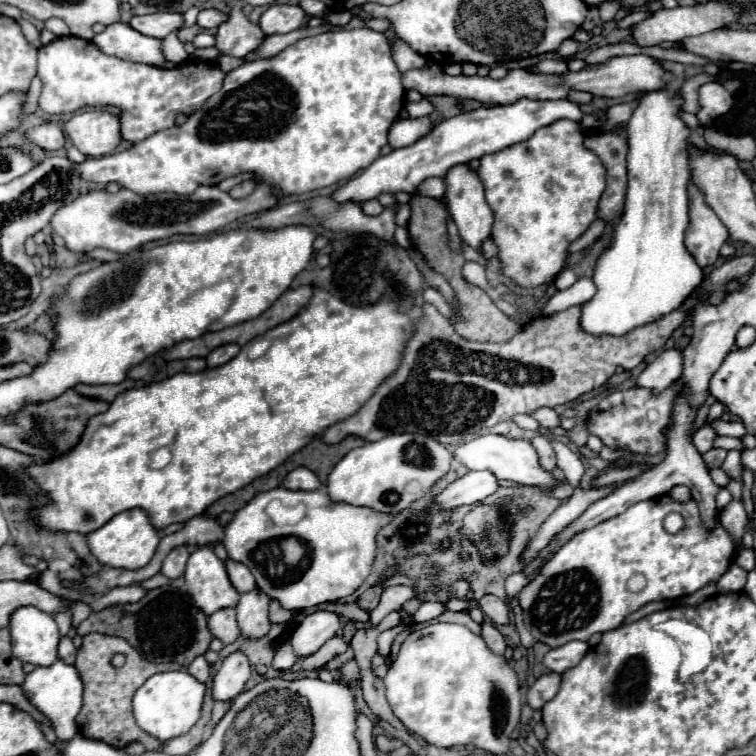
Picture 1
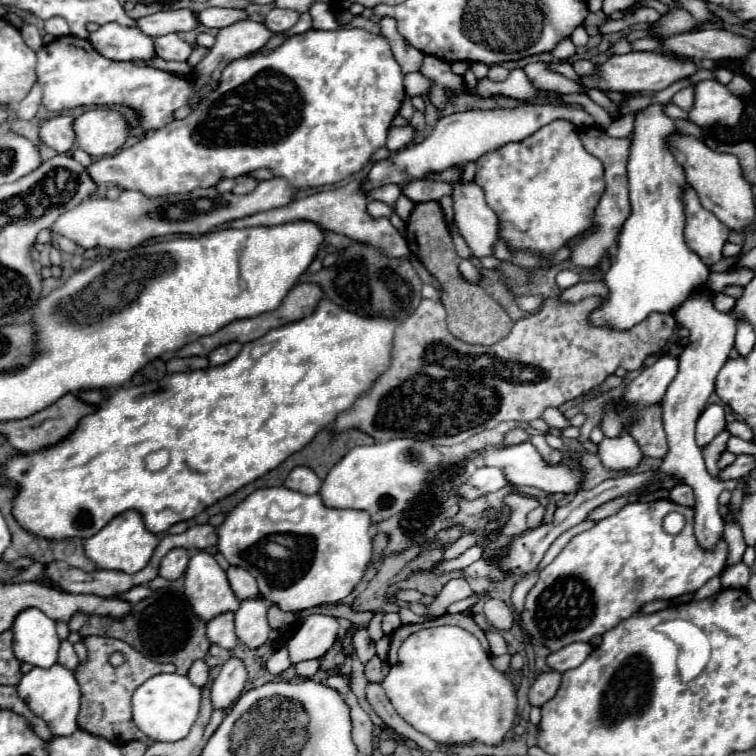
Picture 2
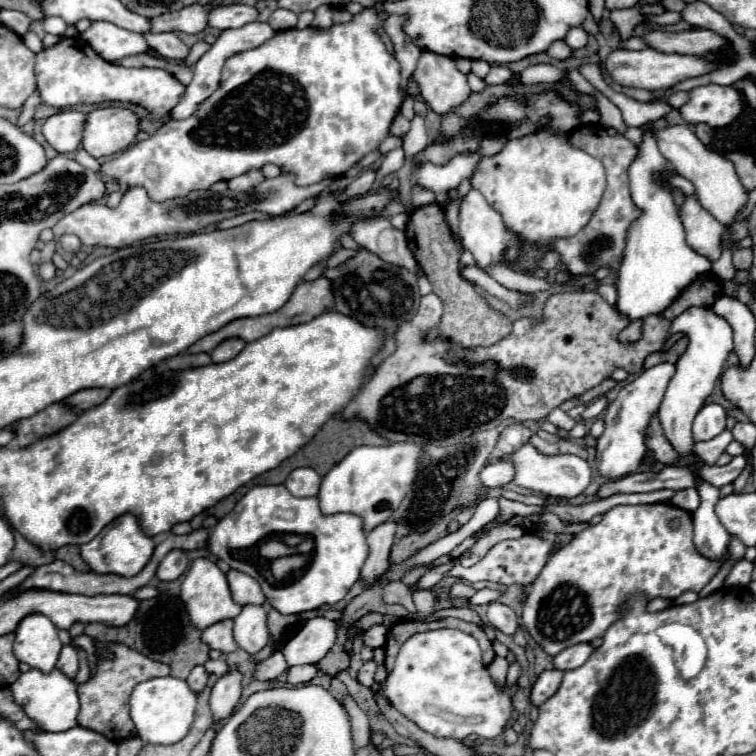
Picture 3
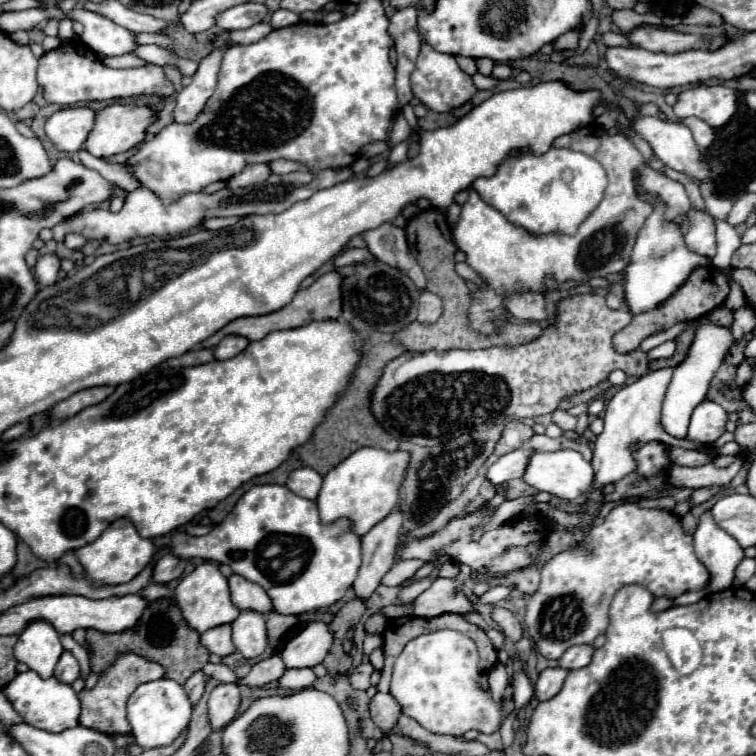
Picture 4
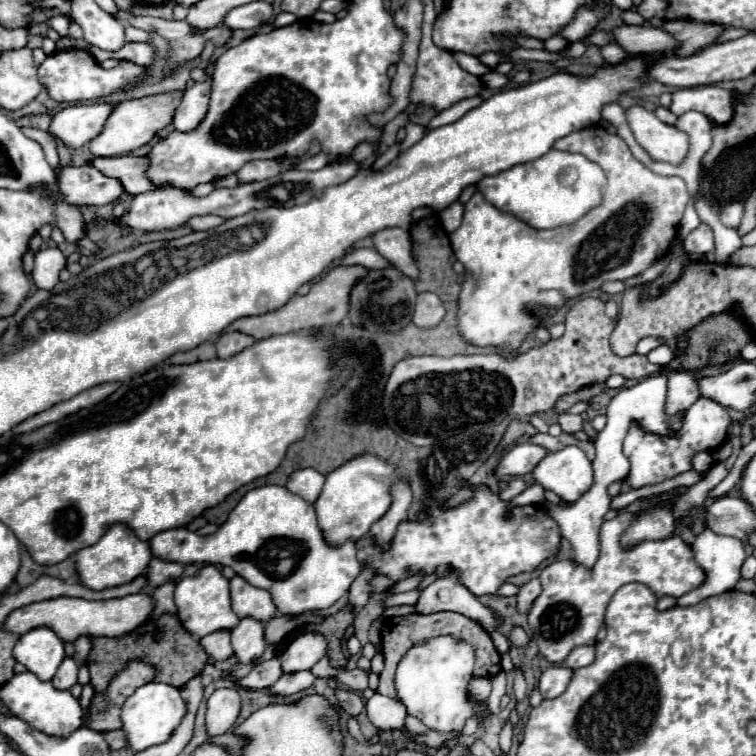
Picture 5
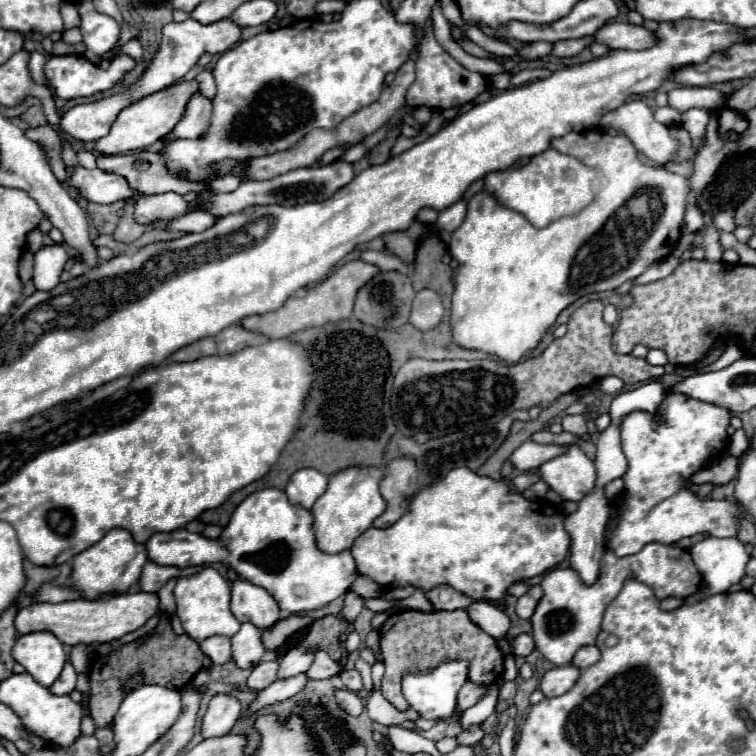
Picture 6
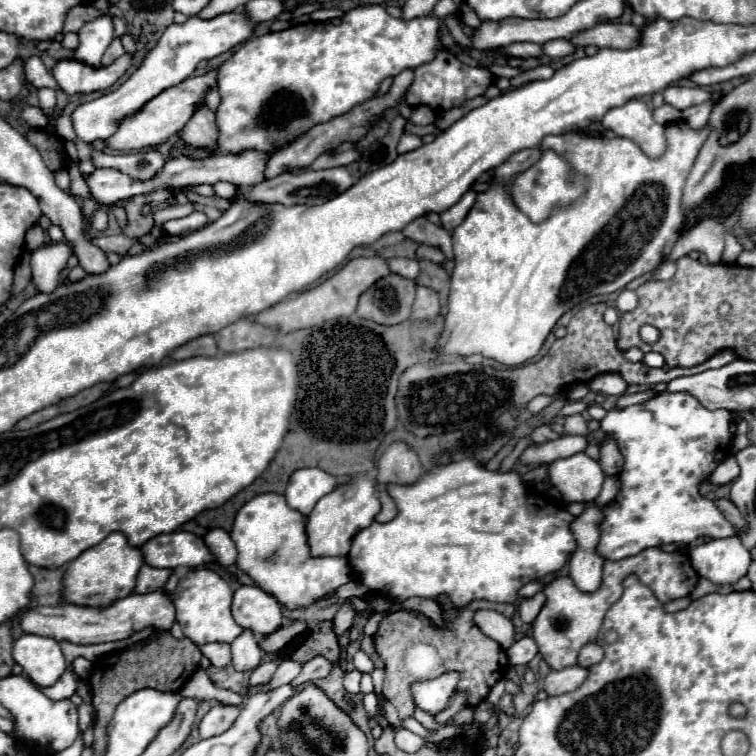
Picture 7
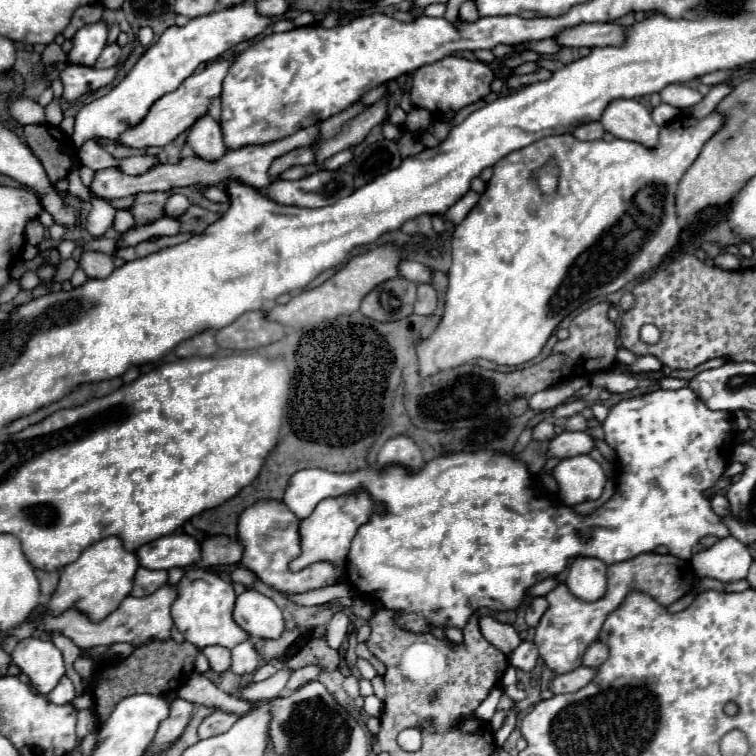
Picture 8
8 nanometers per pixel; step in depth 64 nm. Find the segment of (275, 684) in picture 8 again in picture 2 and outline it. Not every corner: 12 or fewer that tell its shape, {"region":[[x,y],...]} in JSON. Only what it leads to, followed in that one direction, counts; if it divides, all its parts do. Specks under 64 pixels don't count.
{"region":[[312,614],[286,644],[290,662],[322,658],[338,638],[332,616]]}

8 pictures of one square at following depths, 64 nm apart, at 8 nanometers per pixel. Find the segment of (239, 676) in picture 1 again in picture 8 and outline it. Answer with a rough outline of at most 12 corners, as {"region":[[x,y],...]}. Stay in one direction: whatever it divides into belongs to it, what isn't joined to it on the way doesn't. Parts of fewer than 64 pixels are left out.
{"region":[[220,710],[198,728],[198,738],[224,734],[238,718]]}

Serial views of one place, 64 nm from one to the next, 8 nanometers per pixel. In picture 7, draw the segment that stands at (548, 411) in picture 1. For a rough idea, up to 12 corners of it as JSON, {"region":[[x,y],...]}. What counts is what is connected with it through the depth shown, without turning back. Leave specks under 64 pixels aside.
{"region":[[580,414],[568,416],[566,434],[588,434],[586,420]]}

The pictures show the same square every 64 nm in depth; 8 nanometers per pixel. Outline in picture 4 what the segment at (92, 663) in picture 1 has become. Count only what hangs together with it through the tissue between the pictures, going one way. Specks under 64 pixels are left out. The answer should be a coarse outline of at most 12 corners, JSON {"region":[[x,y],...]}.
{"region":[[122,654],[82,690],[80,724],[128,734],[126,700],[164,668]]}

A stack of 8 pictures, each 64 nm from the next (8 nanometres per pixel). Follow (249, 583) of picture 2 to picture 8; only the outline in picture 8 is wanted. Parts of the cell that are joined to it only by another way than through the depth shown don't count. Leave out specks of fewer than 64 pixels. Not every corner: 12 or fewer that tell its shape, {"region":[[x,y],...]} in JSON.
{"region":[[258,590],[234,606],[250,636],[274,640],[284,632],[280,608]]}

